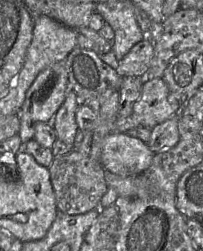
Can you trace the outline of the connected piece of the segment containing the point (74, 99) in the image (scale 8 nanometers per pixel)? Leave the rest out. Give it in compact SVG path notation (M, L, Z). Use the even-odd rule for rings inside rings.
M69 89L62 106L52 120L52 125L59 140L76 149L75 140L79 131L76 123L76 111L81 101L76 93Z

